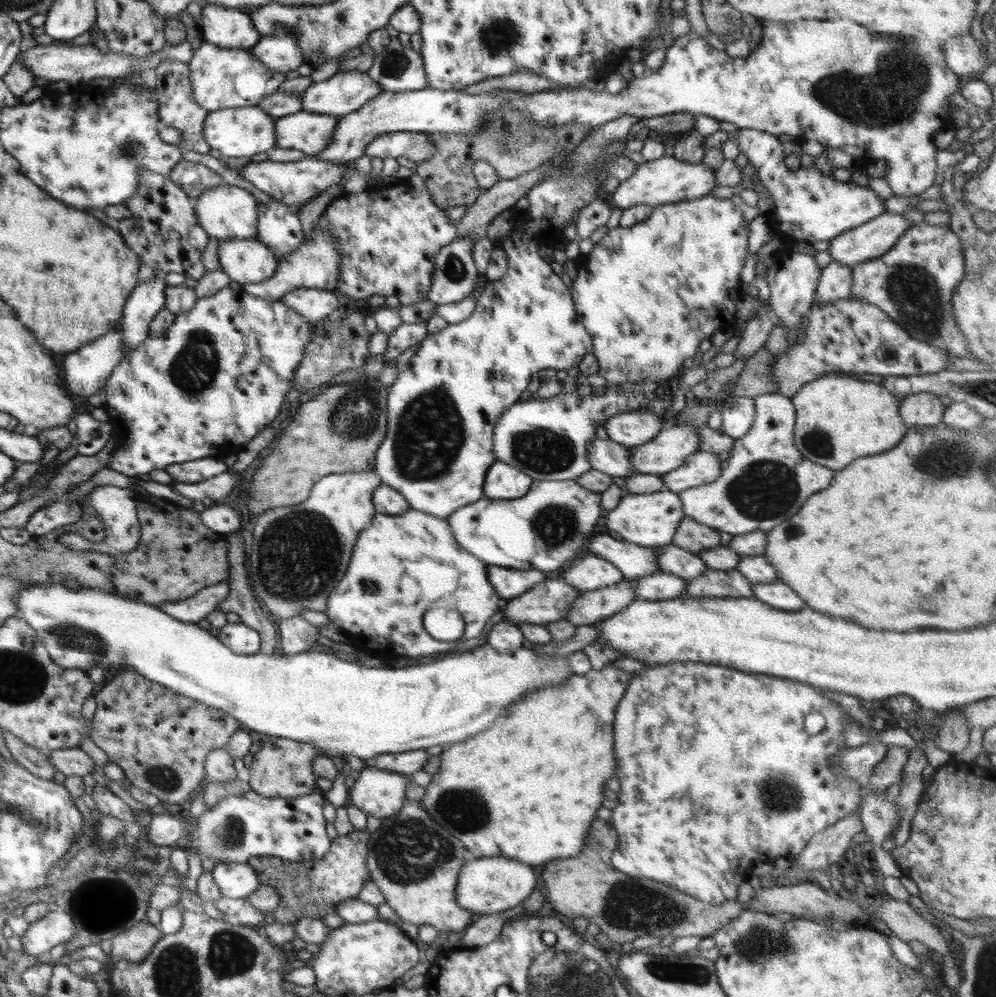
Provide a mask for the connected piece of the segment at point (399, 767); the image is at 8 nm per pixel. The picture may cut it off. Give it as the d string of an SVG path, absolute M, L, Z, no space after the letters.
M409 750L398 754L382 754L376 758L366 761L366 767L386 770L394 773L411 775L421 770L422 766L428 762L427 750Z

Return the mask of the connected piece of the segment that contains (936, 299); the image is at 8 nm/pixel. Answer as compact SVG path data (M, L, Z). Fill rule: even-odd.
M914 224L890 250L851 269L854 282L849 298L878 306L920 342L928 342L956 357L974 358L958 330L951 308L953 292L964 277L965 262L961 240L948 225Z

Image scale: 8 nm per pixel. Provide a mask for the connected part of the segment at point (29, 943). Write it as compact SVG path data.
M50 909L45 917L29 923L28 929L19 938L18 949L30 956L37 956L42 952L48 953L56 944L68 942L74 936L76 936L76 925L72 915Z

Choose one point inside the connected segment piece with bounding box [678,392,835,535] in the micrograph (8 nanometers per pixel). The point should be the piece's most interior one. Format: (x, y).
(765, 480)

